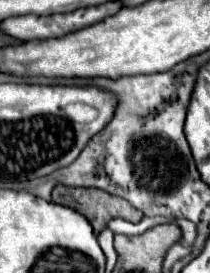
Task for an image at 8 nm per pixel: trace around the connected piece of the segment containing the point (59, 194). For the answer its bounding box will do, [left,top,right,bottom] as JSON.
[52,185,142,233]

